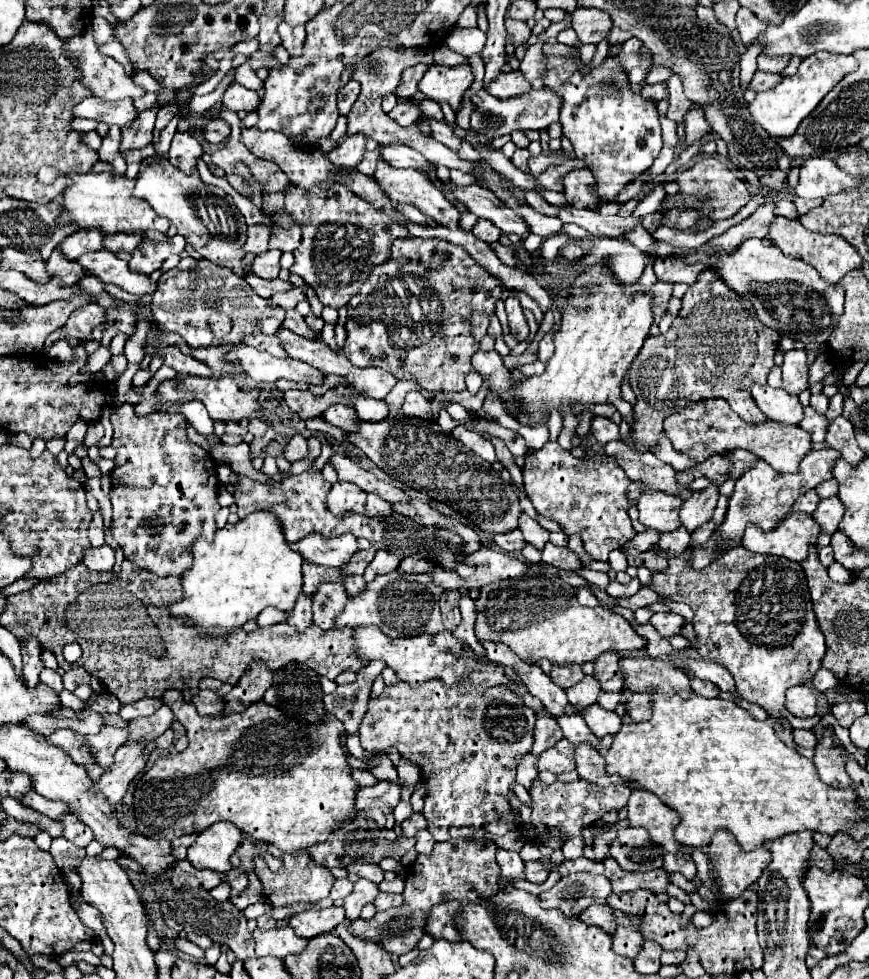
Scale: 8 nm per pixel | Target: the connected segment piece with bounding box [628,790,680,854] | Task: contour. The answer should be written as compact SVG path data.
M632 790L628 800L630 826L642 826L650 832L650 838L664 846L668 852L680 852L680 842L674 840L674 828L680 824L678 812L662 804L658 796L646 790Z

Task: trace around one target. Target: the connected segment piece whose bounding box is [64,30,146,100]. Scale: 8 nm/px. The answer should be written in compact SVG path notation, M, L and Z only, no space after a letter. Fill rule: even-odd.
M90 30L66 40L64 52L78 58L82 84L88 86L94 92L94 96L106 100L122 100L126 96L138 98L146 94L146 90L134 82L134 76L126 76L122 64L98 52Z

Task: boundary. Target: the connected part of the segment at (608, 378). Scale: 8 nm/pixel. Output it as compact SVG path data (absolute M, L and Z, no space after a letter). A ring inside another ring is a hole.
M602 264L590 268L578 276L578 288L570 288L568 296L562 302L562 328L554 336L556 352L548 360L548 368L542 376L532 376L524 382L518 382L514 392L518 394L518 406L530 414L530 426L546 424L550 410L572 408L572 404L582 404L584 412L578 416L578 436L588 436L592 414L588 406L594 404L614 404L622 418L632 424L632 404L620 398L620 384L628 372L632 360L640 352L644 338L650 334L654 322L652 312L652 290L642 290L638 282L618 284ZM590 284L590 292L586 292Z

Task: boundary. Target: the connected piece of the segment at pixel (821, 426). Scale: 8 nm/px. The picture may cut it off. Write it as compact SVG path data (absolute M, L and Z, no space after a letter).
M812 406L804 408L804 414L806 414L806 416L804 416L804 420L800 422L800 428L806 430L806 432L812 436L814 442L824 442L824 438L826 438L826 426L828 426L826 416L820 414L820 412L814 412Z

